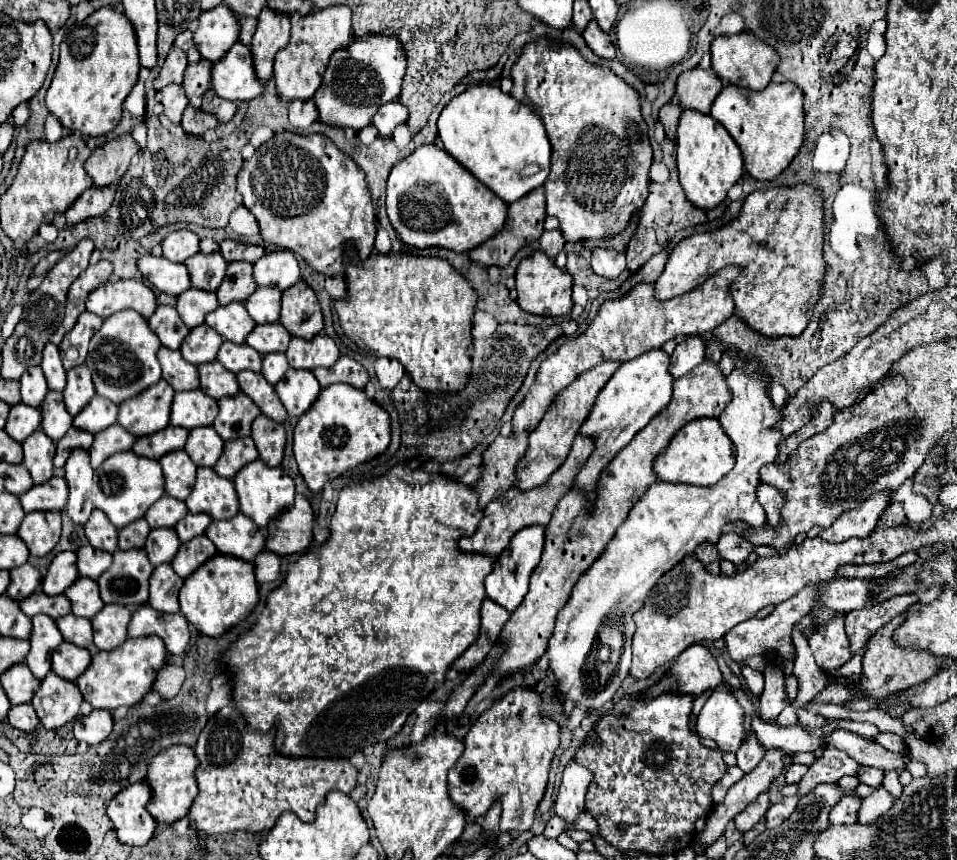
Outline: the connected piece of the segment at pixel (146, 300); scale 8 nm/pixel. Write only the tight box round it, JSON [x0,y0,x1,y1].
[86,280,156,318]

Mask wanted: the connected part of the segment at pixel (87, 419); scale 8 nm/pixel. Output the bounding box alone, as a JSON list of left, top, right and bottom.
[74,396,118,434]

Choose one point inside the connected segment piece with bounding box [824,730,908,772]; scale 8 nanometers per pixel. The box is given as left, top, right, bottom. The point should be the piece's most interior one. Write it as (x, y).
(863, 751)

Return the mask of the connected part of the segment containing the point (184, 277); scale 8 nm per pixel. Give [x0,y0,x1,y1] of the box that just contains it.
[138,254,190,296]

